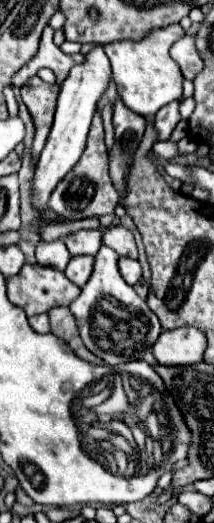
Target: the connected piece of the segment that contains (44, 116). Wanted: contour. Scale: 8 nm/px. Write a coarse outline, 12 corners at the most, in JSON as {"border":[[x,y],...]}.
{"border":[[33,76],[21,98],[33,118],[33,166],[53,124],[59,86]]}

